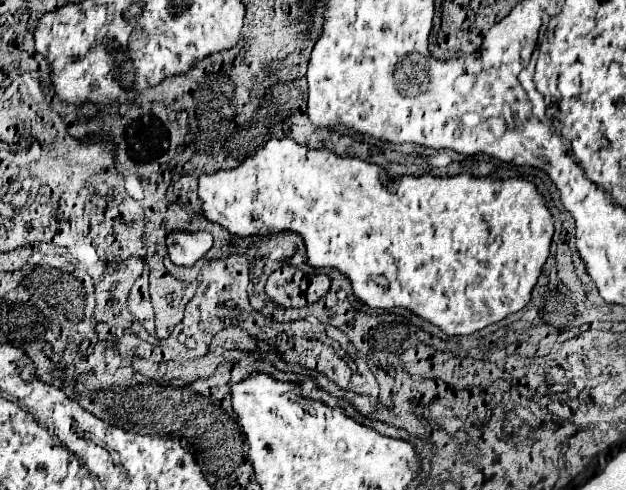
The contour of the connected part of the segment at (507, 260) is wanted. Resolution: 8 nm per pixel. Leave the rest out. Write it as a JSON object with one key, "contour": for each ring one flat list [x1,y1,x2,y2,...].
{"contour":[[288,137,282,139,270,139,254,157,248,157,242,161,240,167,232,171,216,171,214,175,202,175,198,195,202,199,202,211,204,217,220,223,224,229,228,229,232,235,248,237,248,235,262,235,264,233,278,233,278,231,296,231,302,235,308,251,308,265,320,269,320,267,336,267,342,271,354,289,354,295,366,303,372,309,390,309,390,307,406,307,420,315,422,319,438,325,446,335,470,335,478,329,484,329,490,323,498,323,510,313,520,311,530,301,530,291,536,285,536,279,542,271,542,265,550,251,552,241,552,215,544,205,542,195,536,191,536,187,530,181,524,179,476,179,470,175,456,175,456,177,400,177,396,181,388,181,380,167,366,163,362,159,350,159,350,157,338,157,326,149,306,149,304,145,294,143]]}

